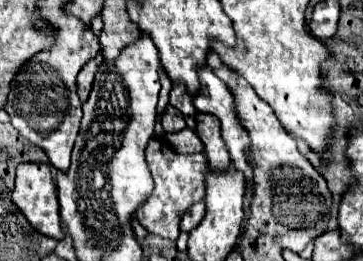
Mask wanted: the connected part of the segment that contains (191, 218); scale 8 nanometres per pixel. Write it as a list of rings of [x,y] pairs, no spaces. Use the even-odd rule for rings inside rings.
[[[200,201],[200,203],[194,203],[194,207],[190,207],[184,217],[182,217],[182,223],[180,223],[180,231],[192,231],[194,227],[198,227],[202,215],[206,215],[206,203]]]

